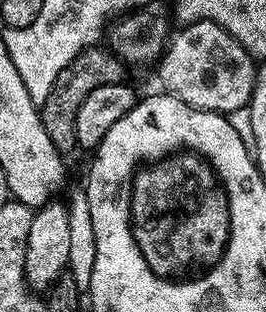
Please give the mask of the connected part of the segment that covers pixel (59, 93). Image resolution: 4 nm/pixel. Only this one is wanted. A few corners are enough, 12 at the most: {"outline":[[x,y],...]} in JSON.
{"outline":[[93,45],[55,77],[39,104],[62,153],[78,146],[75,117],[99,86],[126,78],[121,60]]}

